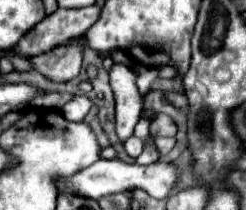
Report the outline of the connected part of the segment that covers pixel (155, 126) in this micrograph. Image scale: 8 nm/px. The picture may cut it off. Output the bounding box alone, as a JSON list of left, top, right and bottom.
[149,113,176,136]

